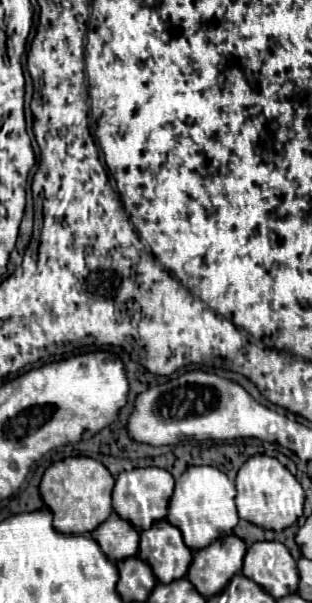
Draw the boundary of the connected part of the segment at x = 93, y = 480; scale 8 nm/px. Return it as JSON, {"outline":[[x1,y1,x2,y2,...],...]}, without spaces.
{"outline":[[69,457,63,461,53,463,43,479,41,479,41,497,45,505,53,511,53,525,61,533,91,533,97,529,111,513,111,491,115,487,115,479,109,473,109,469,91,457]]}

